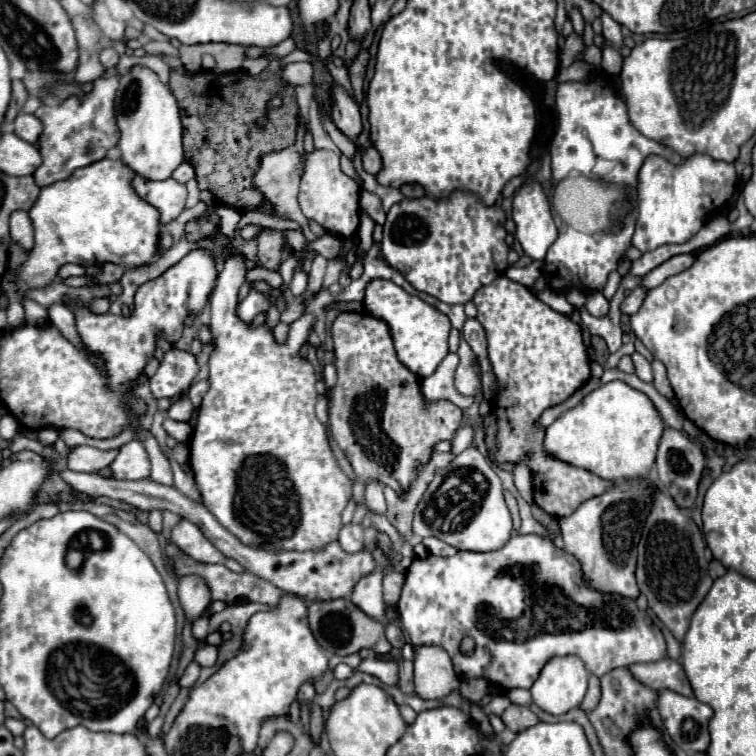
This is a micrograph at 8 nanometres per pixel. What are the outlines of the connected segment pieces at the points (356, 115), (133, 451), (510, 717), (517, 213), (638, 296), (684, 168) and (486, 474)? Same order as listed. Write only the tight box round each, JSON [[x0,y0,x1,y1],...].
[[333,86,363,142],[111,440,149,480],[501,704,539,732],[511,184,557,260],[621,286,649,314],[633,154,737,252],[413,446,511,552]]

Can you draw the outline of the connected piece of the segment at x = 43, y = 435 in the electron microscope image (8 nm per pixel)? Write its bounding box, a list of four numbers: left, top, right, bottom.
[39,426,61,444]

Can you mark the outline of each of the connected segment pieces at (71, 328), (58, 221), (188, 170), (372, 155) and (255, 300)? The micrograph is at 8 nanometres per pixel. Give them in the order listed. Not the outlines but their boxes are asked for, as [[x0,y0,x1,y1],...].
[[49,304,87,350],[3,158,159,330],[173,164,195,184],[363,148,383,174],[236,290,269,324]]

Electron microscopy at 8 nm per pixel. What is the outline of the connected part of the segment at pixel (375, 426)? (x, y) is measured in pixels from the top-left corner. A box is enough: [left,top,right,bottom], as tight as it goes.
[329,312,463,496]

